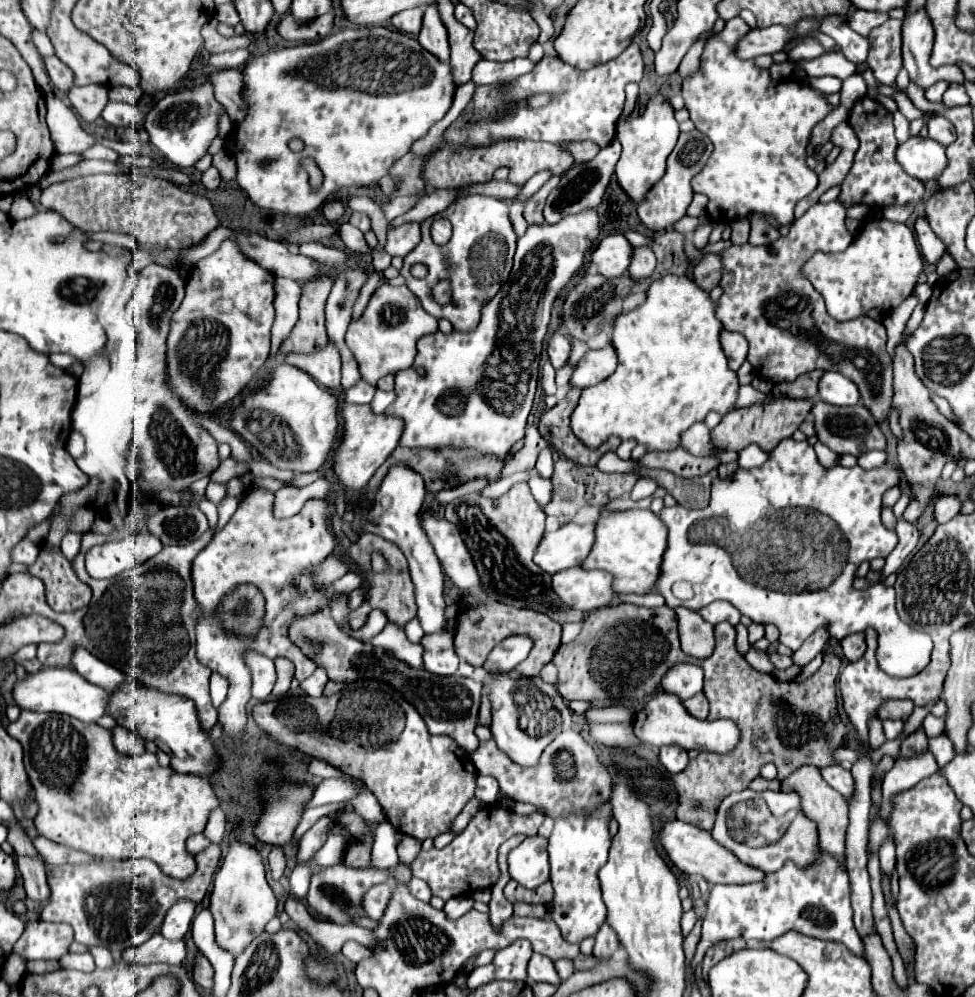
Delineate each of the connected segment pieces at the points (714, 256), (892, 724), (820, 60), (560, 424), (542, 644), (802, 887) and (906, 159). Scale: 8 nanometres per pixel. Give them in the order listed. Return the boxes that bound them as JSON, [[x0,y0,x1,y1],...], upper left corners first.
[[694,253,722,291],[882,721,904,741],[792,53,856,79],[540,387,618,465],[454,601,562,677],[694,853,862,967],[896,137,948,181]]

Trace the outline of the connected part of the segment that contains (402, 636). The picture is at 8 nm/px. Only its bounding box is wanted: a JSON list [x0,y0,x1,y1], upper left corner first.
[372,621,422,669]

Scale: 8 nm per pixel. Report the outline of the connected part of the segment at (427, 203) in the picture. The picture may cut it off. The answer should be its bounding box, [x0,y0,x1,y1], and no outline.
[390,189,456,227]

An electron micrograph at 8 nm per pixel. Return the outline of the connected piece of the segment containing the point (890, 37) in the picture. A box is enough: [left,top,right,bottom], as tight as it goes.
[868,19,902,85]

